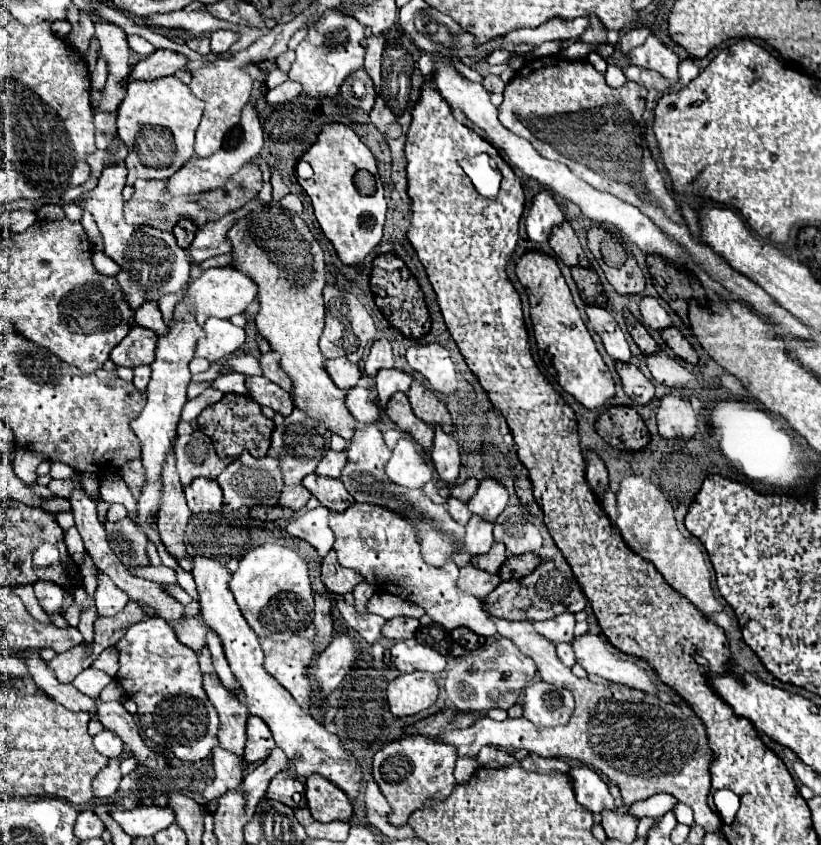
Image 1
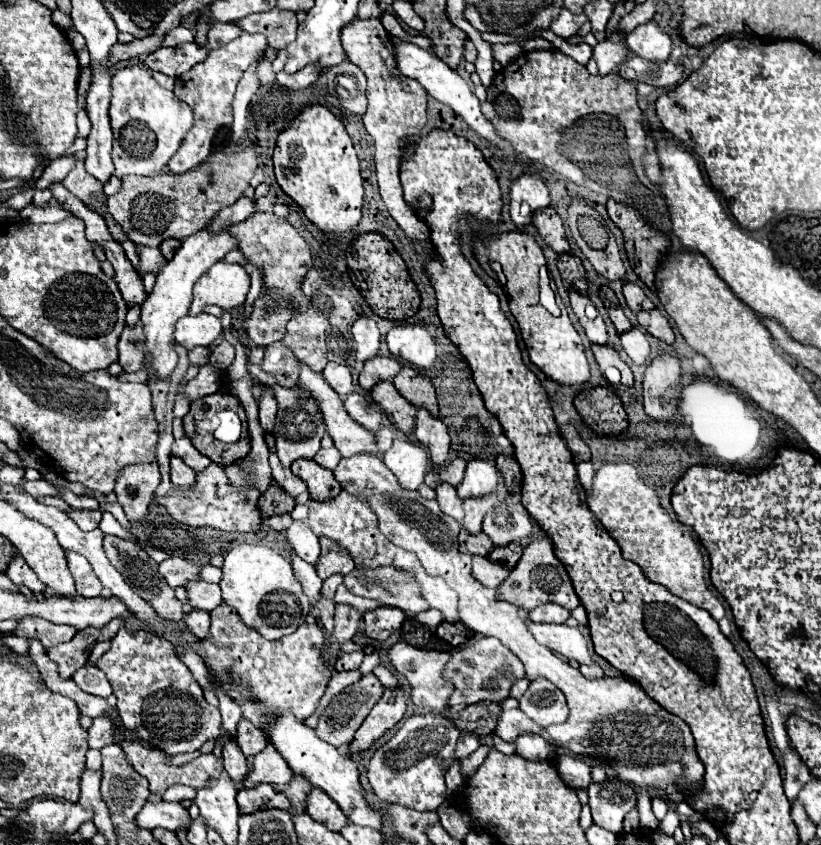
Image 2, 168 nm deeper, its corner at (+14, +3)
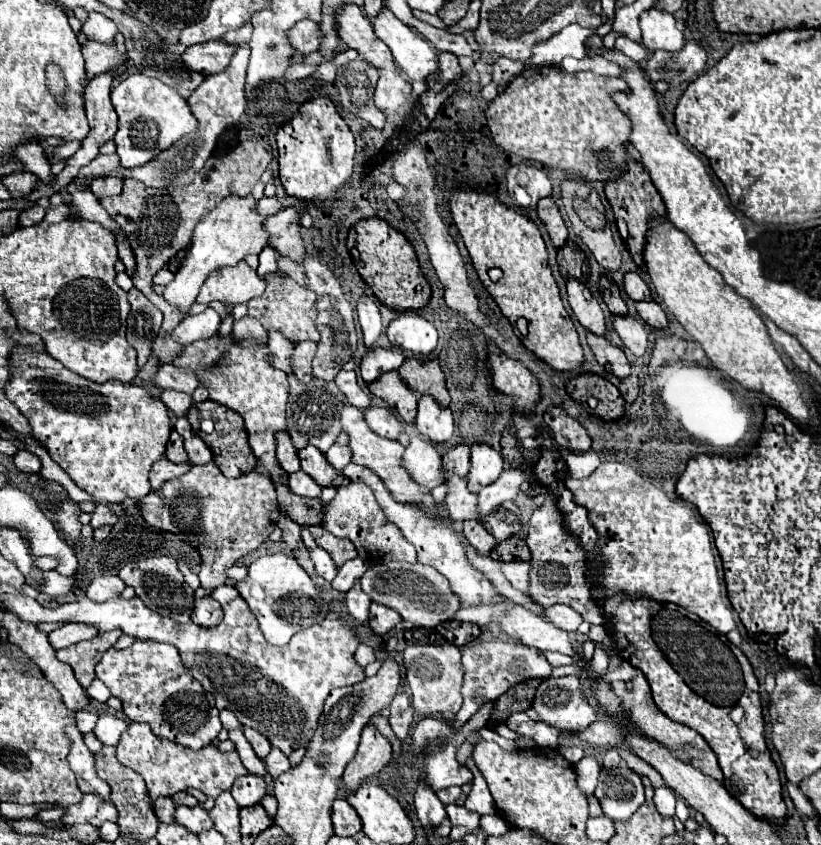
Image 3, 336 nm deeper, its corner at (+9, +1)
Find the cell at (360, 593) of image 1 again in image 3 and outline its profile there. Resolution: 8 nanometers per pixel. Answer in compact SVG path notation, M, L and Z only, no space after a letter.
M393 562L393 564L375 564L367 568L361 578L363 590L371 596L373 602L389 606L401 614L405 622L411 622L414 627L435 629L441 622L451 620L457 610L461 608L459 598L453 594L449 582L431 566L425 564L407 564L407 562Z

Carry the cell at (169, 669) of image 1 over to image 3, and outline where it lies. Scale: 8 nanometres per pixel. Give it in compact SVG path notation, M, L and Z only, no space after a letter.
M135 640L125 650L111 648L103 654L99 664L95 666L95 674L111 690L111 694L123 702L125 716L129 720L137 720L137 722L141 720L149 724L155 736L167 738L191 750L201 750L203 746L211 744L223 728L219 720L219 710L215 708L215 698L203 690L203 686L189 674L189 670L185 670L185 666L181 666L179 652L171 644L161 644L153 640Z

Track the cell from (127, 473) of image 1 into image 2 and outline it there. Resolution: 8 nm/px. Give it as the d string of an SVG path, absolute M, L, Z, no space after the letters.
M156 462L132 464L122 468L120 476L116 478L114 494L130 522L144 520L158 482L160 482L160 472L156 468Z

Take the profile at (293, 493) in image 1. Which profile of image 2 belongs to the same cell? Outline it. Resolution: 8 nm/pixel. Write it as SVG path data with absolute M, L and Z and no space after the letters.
M276 452L270 454L270 466L272 466L272 476L274 476L276 484L278 484L282 490L286 490L292 498L296 498L298 494L306 492L306 484L304 484L298 476L294 476L292 470L282 468L282 464L280 464L278 456L276 456Z

